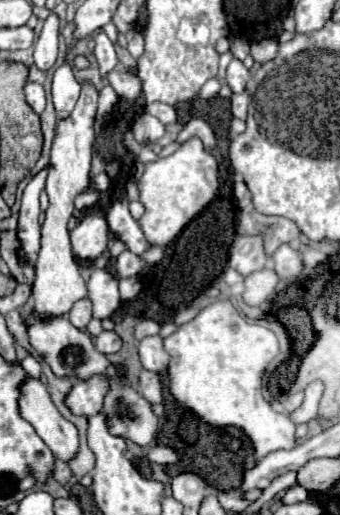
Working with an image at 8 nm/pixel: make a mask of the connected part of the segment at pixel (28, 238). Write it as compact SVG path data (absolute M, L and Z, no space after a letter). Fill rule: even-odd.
M46 169L40 171L24 189L22 201L20 201L20 213L18 213L18 227L16 227L16 239L26 255L40 251L40 191L44 189L46 181Z

